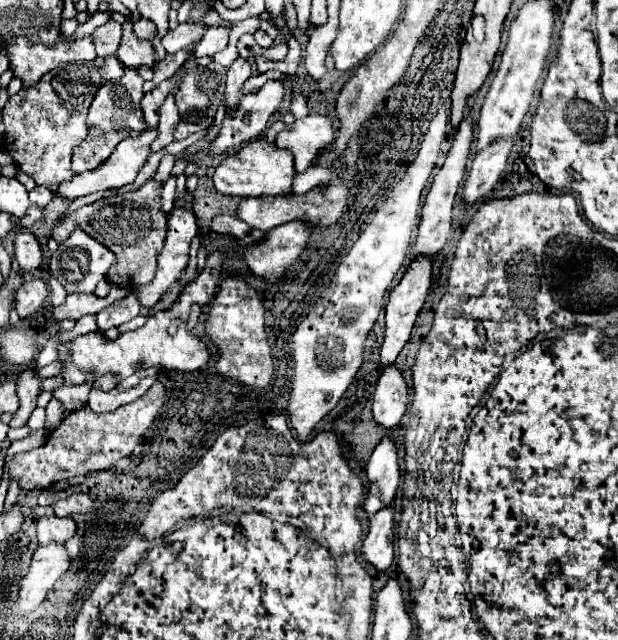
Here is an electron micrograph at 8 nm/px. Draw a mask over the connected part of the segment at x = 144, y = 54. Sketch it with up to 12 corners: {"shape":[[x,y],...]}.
{"shape":[[124,23],[118,57],[126,67],[152,67],[156,49]]}

